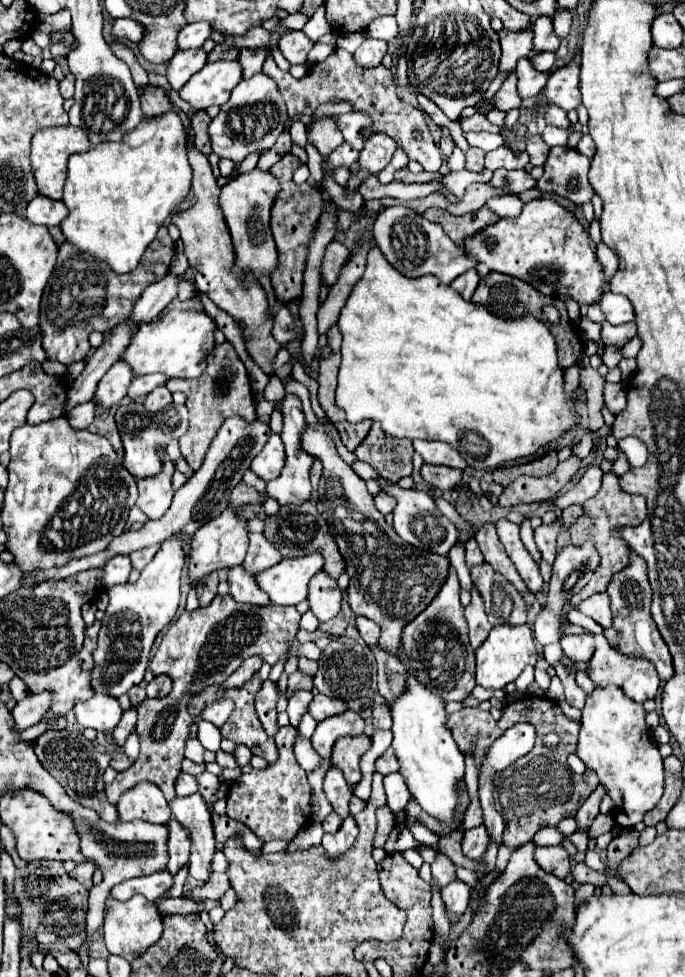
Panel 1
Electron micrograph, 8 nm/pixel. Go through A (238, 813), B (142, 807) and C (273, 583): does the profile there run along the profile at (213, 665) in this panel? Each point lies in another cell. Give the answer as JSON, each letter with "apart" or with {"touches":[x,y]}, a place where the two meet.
{"A":"apart","B":{"touches":[141,782]},"C":{"touches":[283,605]}}

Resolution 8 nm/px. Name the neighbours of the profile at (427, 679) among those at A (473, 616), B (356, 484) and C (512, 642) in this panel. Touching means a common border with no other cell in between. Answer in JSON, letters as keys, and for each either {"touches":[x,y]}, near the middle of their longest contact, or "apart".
{"A":{"touches":[467,629]},"B":{"touches":[422,611]},"C":{"touches":[475,667]}}

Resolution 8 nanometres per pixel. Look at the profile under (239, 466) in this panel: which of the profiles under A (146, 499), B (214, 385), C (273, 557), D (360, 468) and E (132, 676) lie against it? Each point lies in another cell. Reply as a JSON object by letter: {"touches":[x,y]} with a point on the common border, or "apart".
{"A":{"touches":[167,508]},"B":{"touches":[217,432]},"C":"apart","D":"apart","E":{"touches":[175,534]}}

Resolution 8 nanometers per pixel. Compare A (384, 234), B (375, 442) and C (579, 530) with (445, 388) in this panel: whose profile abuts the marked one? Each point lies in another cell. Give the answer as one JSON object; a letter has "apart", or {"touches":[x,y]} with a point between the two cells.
{"A":{"touches":[408,275]},"B":{"touches":[390,435]},"C":"apart"}

